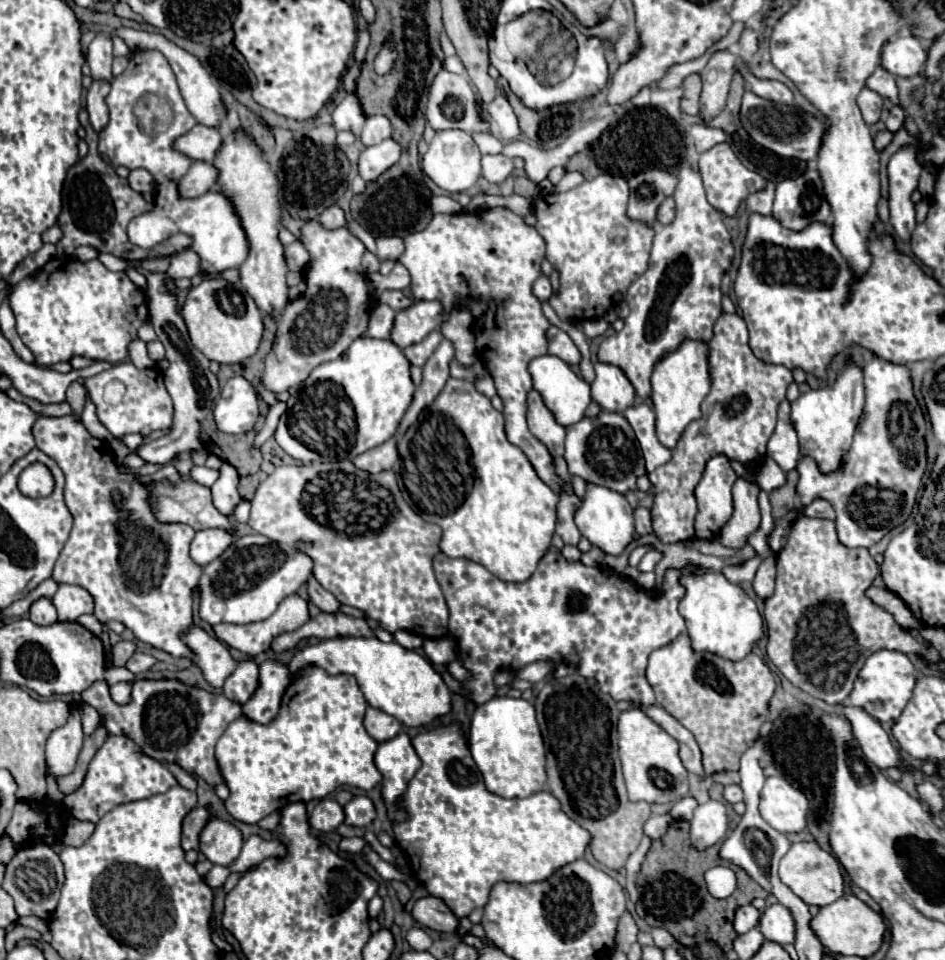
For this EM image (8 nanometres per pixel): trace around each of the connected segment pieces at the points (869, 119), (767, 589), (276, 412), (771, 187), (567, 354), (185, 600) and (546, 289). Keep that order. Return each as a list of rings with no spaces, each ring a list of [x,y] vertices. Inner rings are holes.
[[[865,87],[859,93],[859,97],[857,97],[857,105],[859,105],[859,109],[861,109],[863,119],[865,119],[867,125],[873,125],[873,123],[879,121],[881,107],[883,107],[883,97],[881,95],[875,95],[875,91],[871,91],[871,89]]]
[[[775,557],[765,559],[759,569],[757,575],[753,579],[753,589],[757,593],[757,597],[761,599],[769,599],[775,591]]]
[[[277,401],[273,407],[270,407],[265,424],[255,437],[255,447],[261,448],[263,443],[274,435],[279,419],[285,411],[287,411],[287,403],[285,401]]]
[[[767,181],[765,187],[753,195],[747,197],[747,209],[749,213],[771,213],[771,207],[773,207],[773,197],[775,197],[775,183]]]
[[[551,325],[547,329],[547,341],[549,341],[549,355],[555,355],[559,359],[563,359],[569,365],[577,365],[581,355],[575,347],[575,343],[569,339],[569,335],[565,331],[561,331],[559,327]]]
[[[37,415],[33,425],[33,437],[37,447],[59,463],[65,473],[65,505],[73,515],[73,531],[55,563],[53,579],[57,583],[73,583],[91,591],[95,599],[95,617],[101,623],[121,621],[135,637],[157,649],[167,651],[177,659],[195,661],[191,649],[185,645],[183,635],[191,631],[191,605],[193,589],[199,583],[201,567],[189,557],[189,543],[195,535],[193,527],[185,523],[161,523],[151,511],[149,485],[169,485],[169,479],[143,483],[135,473],[121,473],[113,451],[105,441],[95,439],[77,415],[45,417]]]
[[[541,275],[535,283],[533,283],[533,295],[539,299],[539,301],[549,301],[549,297],[553,295],[551,291],[551,283],[545,275]]]

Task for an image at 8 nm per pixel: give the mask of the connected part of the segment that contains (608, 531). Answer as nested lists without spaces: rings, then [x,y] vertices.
[[[587,483],[587,493],[575,511],[575,523],[581,531],[581,535],[591,541],[591,545],[595,545],[611,555],[619,555],[633,541],[633,533],[635,533],[633,509],[627,503],[627,499],[617,491],[611,491],[607,487],[595,485],[595,483]]]

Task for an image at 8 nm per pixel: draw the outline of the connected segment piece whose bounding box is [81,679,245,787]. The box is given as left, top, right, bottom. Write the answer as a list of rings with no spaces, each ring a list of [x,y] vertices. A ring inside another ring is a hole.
[[[135,679],[131,701],[125,705],[111,699],[109,687],[103,681],[83,691],[81,703],[91,705],[101,715],[107,735],[129,737],[147,757],[159,763],[175,763],[187,773],[205,779],[211,787],[225,783],[213,747],[231,721],[245,717],[241,705],[225,695],[187,685],[179,679]]]

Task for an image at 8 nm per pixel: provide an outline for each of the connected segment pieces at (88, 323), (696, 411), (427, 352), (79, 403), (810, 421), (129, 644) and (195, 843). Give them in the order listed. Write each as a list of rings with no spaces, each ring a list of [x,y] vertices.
[[[97,259],[93,261],[69,261],[61,267],[43,265],[31,277],[25,277],[11,291],[11,309],[17,319],[17,333],[23,343],[31,349],[37,365],[51,365],[67,361],[75,355],[93,359],[121,363],[129,355],[129,343],[137,341],[137,329],[149,319],[145,293],[139,289],[125,273],[107,271]]]
[[[685,339],[675,351],[669,351],[655,363],[651,375],[651,399],[657,415],[657,437],[659,441],[673,449],[689,425],[689,421],[699,419],[701,415],[701,401],[711,389],[711,375],[709,375],[709,347],[705,341]]]
[[[435,329],[435,331],[431,331],[421,343],[415,343],[415,345],[403,349],[403,353],[405,353],[405,357],[409,359],[409,363],[423,367],[425,361],[427,361],[427,359],[431,357],[431,353],[435,351],[435,347],[441,343],[441,339],[443,339],[443,335]]]
[[[73,381],[67,389],[67,403],[71,405],[71,409],[75,413],[81,413],[83,411],[83,405],[85,405],[85,387],[77,381]]]
[[[849,363],[843,369],[839,381],[835,381],[833,385],[819,391],[807,391],[797,401],[791,403],[789,419],[793,429],[797,431],[801,455],[811,457],[823,475],[833,473],[841,465],[841,459],[851,447],[851,439],[857,429],[863,407],[865,407],[863,371],[853,363]]]
[[[119,641],[113,651],[111,651],[111,657],[113,657],[113,665],[125,665],[125,661],[135,653],[135,643],[133,641]]]
[[[195,807],[183,821],[183,849],[191,851],[191,849],[199,849],[199,837],[203,827],[211,821],[211,813],[207,807]]]

